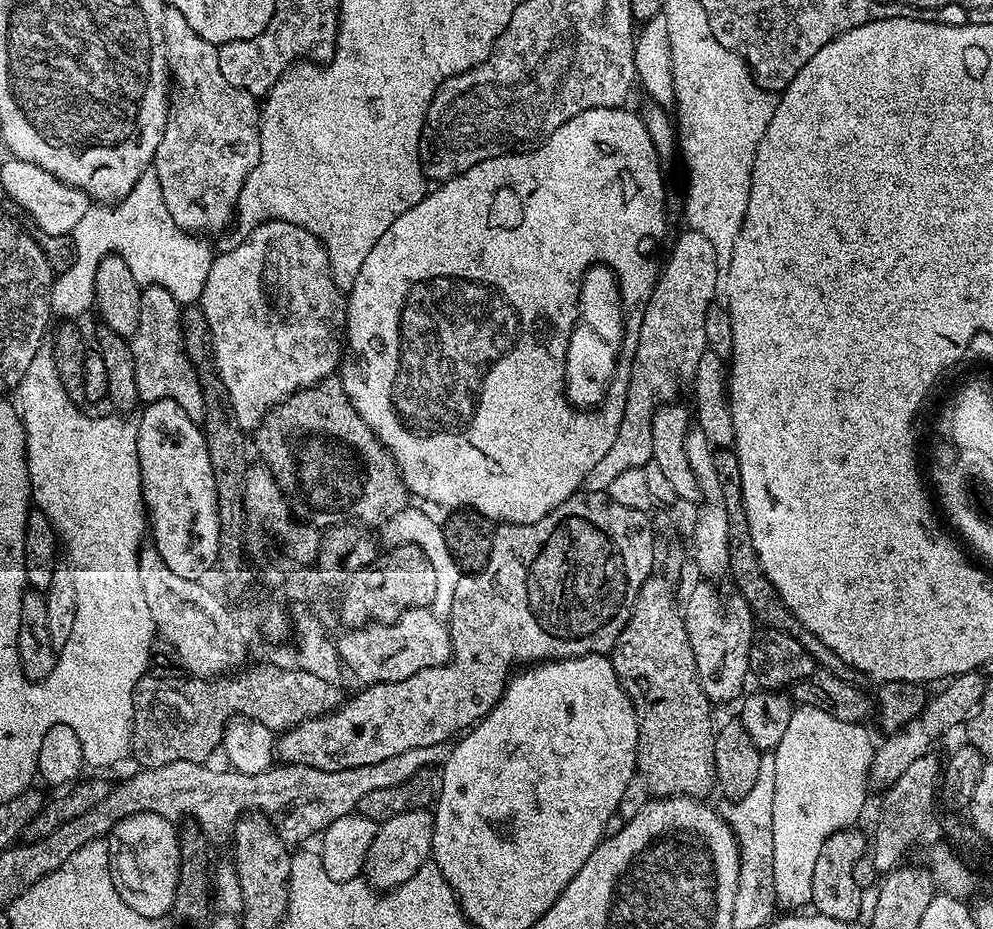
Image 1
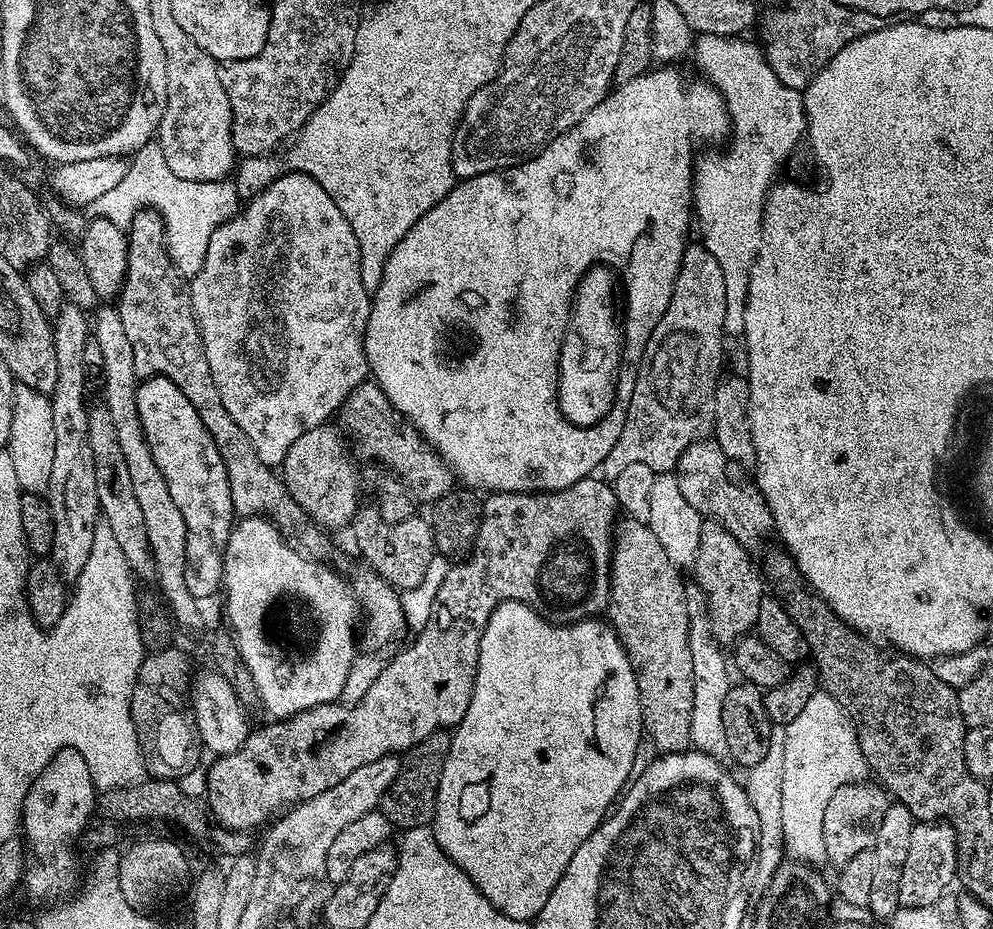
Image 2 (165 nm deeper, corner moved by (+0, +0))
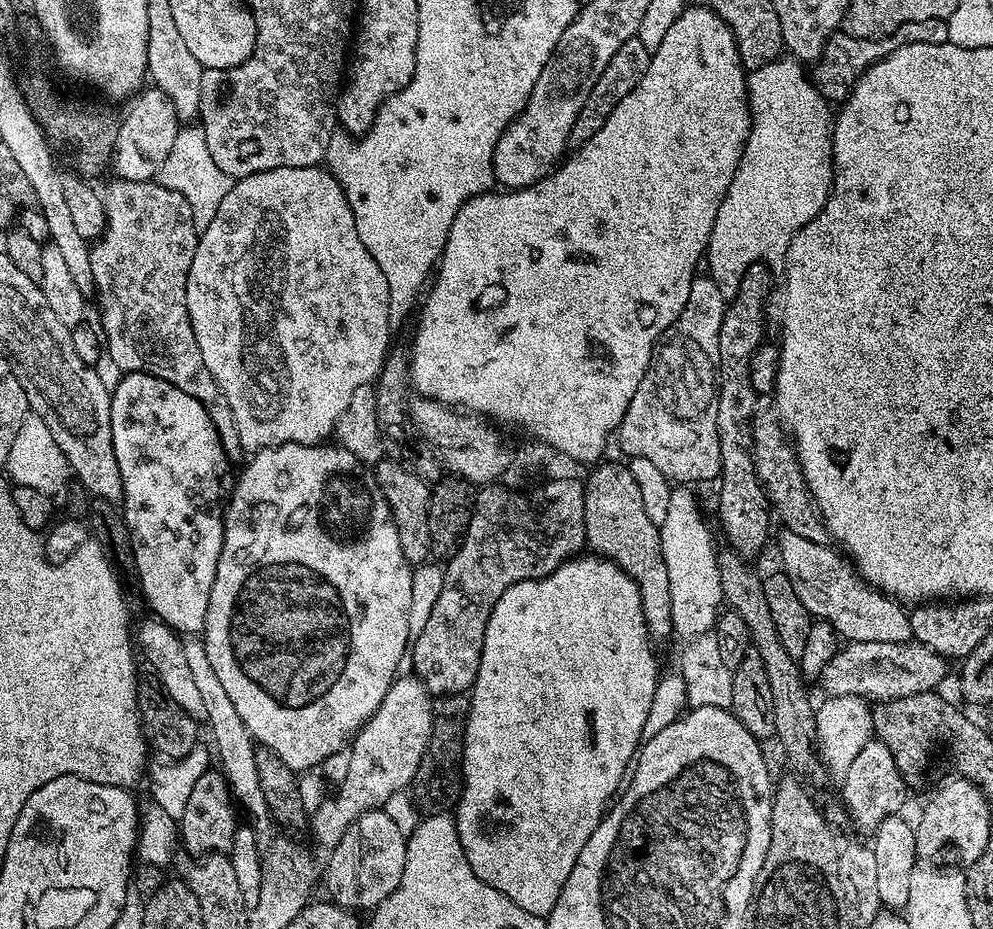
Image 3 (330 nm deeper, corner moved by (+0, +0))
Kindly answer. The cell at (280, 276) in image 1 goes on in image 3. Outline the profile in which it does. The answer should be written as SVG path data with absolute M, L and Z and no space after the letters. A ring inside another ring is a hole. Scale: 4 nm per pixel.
M290 166L239 177L233 183L230 194L222 198L222 206L218 206L218 214L214 214L210 226L199 233L194 262L190 262L186 282L186 310L190 314L190 326L194 326L194 338L198 338L198 350L202 350L202 362L206 362L206 370L210 370L214 382L218 382L226 402L230 402L240 445L255 454L264 448L277 448L283 444L319 444L327 441L336 431L338 418L346 406L350 406L354 390L358 390L358 386L372 384L380 375L394 336L394 329L390 326L389 302L390 286L386 286L386 278L382 270L378 270L378 262L374 262L370 250L362 246L344 188L327 167Z

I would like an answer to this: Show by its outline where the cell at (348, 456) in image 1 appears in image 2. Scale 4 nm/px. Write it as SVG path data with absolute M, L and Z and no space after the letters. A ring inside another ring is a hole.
M376 383L359 384L340 405L338 420L343 431L350 437L355 451L361 457L364 455L365 461L384 465L389 471L395 473L403 480L408 491L417 501L431 502L453 491L452 469L421 436L420 431L400 415Z

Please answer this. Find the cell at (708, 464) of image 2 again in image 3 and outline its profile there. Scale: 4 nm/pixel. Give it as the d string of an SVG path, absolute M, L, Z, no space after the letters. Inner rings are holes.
M787 530L781 533L776 540L776 548L780 551L779 567L790 578L802 606L806 606L813 618L830 622L837 637L848 642L857 640L906 644L912 640L912 627L905 605L864 583L860 573L835 547L810 542Z

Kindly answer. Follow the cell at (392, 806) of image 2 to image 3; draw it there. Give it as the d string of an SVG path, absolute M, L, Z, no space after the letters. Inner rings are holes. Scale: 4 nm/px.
M464 694L432 700L432 737L428 739L424 757L418 766L418 774L414 774L410 785L410 795L421 813L447 812L457 803L462 791L468 702L469 697Z

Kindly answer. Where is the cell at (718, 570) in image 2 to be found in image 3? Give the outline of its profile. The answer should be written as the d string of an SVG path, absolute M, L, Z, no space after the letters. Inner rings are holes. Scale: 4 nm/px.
M761 262L759 264L752 264L750 270L746 270L746 274L740 283L740 289L737 290L734 299L727 301L724 317L722 318L722 330L718 334L718 350L720 351L720 363L718 365L718 395L716 398L716 421L718 422L718 446L722 454L722 466L720 467L720 475L718 485L720 484L720 501L716 504L716 512L720 515L720 528L724 531L724 536L728 539L727 547L733 552L737 552L739 556L745 558L752 558L756 556L764 548L764 543L768 540L768 512L770 516L770 505L768 502L768 495L764 493L764 485L760 483L759 478L756 477L754 470L754 462L752 461L751 446L752 446L752 425L754 423L754 413L758 407L758 395L755 389L751 386L751 366L750 363L757 355L756 336L760 336L760 296L764 296L764 284L768 284L768 277L771 276L771 271L767 263Z

